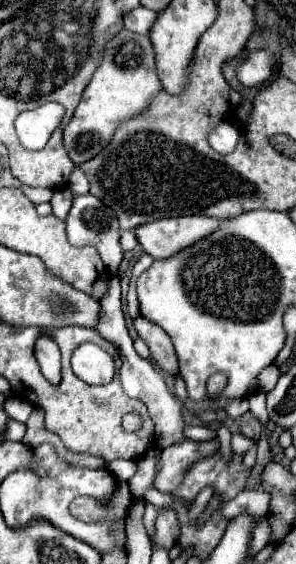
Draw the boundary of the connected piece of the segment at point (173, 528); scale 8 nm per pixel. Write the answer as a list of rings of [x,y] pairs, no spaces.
[[[161,508],[159,514],[157,514],[157,524],[155,524],[157,532],[155,532],[155,542],[165,546],[165,548],[171,548],[177,538],[179,538],[179,520],[177,520],[177,514],[173,510],[167,510],[167,508]]]

